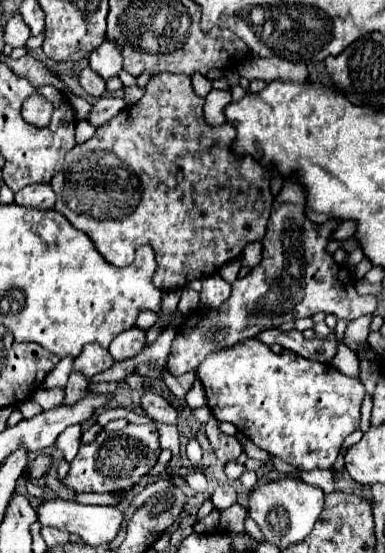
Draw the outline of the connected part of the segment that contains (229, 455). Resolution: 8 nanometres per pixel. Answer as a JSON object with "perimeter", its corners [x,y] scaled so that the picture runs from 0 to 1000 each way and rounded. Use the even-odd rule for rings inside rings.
{"perimeter":[[[548,752],[548,759],[538,763],[532,774],[538,774],[538,792],[543,792],[548,810],[558,814],[564,828],[579,835],[616,832],[616,825],[631,817],[631,810],[610,788],[590,788],[569,778],[569,759],[558,752]]]}

